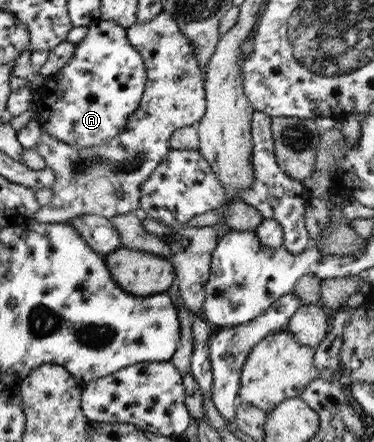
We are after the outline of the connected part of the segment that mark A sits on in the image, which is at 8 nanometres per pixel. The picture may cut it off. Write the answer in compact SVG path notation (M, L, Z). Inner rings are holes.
M101 19L89 26L67 65L38 87L41 101L37 119L42 130L81 150L101 146L126 128L130 116L138 109L147 82L143 58L131 45L126 29L116 22Z

